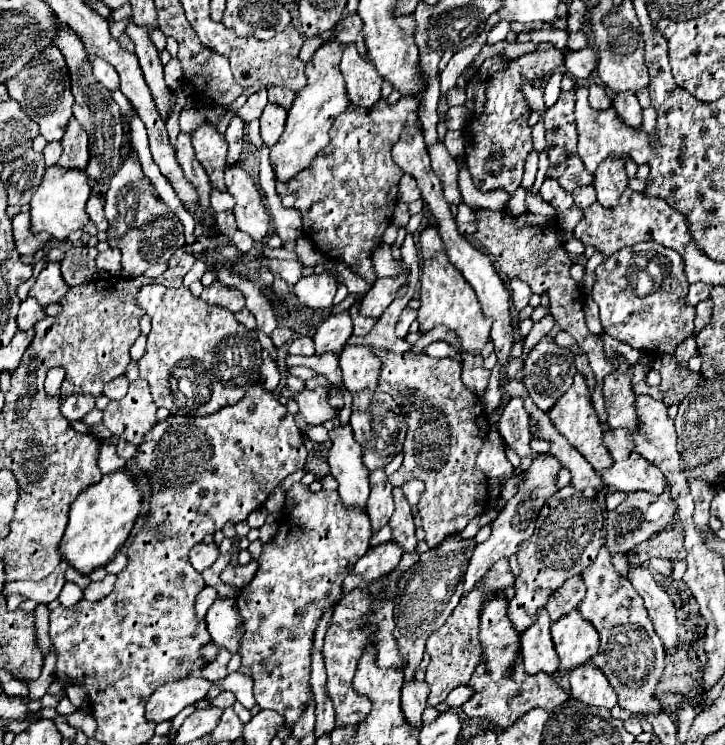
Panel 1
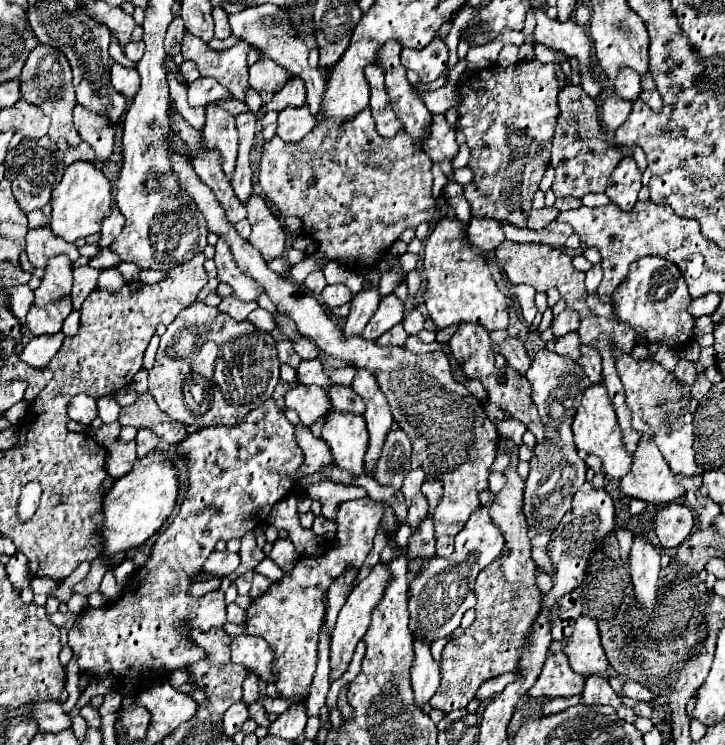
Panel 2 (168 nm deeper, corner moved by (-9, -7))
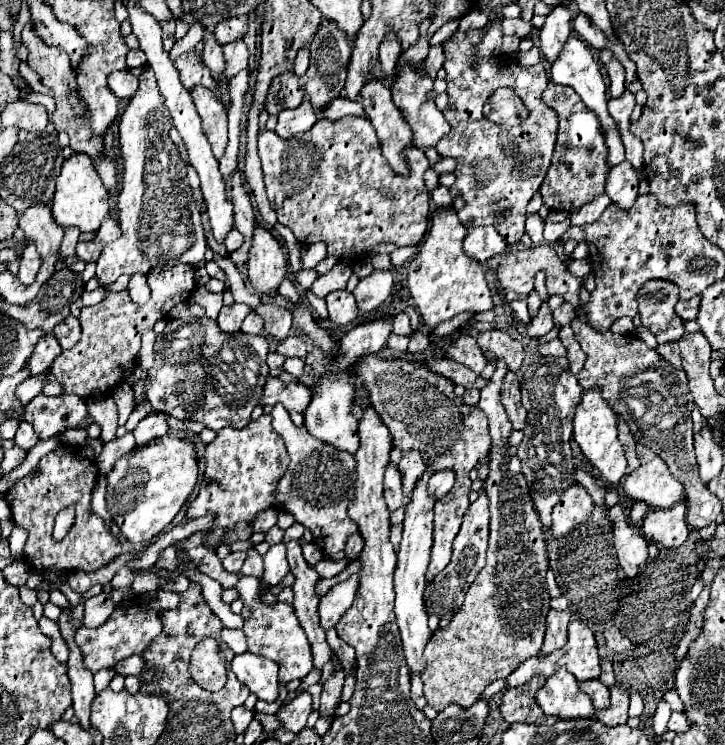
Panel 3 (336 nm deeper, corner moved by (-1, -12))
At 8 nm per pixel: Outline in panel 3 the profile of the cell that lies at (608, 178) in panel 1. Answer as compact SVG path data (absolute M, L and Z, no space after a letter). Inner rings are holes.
M623 162L609 170L605 180L605 194L621 208L631 208L637 198L639 178L637 172L631 168L631 164Z

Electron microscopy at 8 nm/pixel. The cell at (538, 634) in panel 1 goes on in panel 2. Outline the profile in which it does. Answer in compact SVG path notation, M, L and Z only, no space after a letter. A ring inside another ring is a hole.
M549 653L537 683L529 689L531 697L571 697L581 695L583 677L577 675L567 661L565 653Z

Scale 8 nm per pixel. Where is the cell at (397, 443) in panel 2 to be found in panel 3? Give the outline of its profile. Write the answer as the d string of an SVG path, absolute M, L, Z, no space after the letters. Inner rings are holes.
M389 464L387 466L387 472L385 472L385 500L387 500L389 510L403 508L411 500L409 496L403 496L401 474L399 474L399 470L397 470L395 464Z

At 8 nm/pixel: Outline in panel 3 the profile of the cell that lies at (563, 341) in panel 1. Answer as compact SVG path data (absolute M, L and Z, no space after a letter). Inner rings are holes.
M559 338L539 344L539 354L541 356L567 356L567 352L565 352L565 348L563 348Z

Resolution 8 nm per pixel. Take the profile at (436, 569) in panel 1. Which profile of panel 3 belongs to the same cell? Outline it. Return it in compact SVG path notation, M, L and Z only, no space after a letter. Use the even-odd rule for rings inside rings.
M485 486L479 490L479 498L469 506L469 510L463 516L463 524L461 530L453 542L453 558L451 564L439 574L435 576L433 582L427 584L427 606L435 606L435 604L443 604L447 594L467 594L469 586L473 584L473 580L477 578L477 574L483 570L485 566L485 550L487 550L487 538L489 538L489 498L485 494Z

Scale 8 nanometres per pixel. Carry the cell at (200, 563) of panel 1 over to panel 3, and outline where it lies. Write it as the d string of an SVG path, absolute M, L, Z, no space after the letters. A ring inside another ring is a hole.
M233 552L223 560L223 566L225 566L227 572L239 572L245 558L247 558L247 552Z

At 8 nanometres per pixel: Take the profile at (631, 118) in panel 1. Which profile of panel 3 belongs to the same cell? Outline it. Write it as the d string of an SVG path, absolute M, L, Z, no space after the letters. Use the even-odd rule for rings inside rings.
M601 50L599 54L599 60L605 64L605 70L609 74L609 80L611 80L611 96L621 96L625 92L625 70L623 70L623 64L613 56L611 50Z

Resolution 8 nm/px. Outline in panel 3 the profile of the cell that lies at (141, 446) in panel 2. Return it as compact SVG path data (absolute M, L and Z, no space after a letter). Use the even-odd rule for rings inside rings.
M153 412L153 414L145 416L133 430L133 434L137 438L137 446L145 446L155 438L165 436L167 432L169 432L169 424L167 424L167 416L163 412Z

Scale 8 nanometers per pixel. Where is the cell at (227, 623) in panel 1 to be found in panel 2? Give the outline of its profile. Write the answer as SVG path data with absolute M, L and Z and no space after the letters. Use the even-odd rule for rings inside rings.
M247 633L231 637L231 661L245 665L263 681L275 681L271 679L271 659L271 647L267 647L265 639Z

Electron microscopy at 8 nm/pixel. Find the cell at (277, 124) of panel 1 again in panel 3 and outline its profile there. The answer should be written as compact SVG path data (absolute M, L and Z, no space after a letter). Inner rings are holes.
M305 98L299 108L283 110L283 112L279 114L279 122L277 122L275 132L277 132L279 136L283 136L283 138L289 138L289 136L293 136L293 134L307 132L315 122L317 122L317 116L315 116L311 104L307 104L307 98Z

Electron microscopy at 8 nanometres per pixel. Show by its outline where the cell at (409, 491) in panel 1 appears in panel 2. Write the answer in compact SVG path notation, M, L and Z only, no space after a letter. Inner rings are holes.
M435 479L425 481L425 483L421 485L421 491L423 491L423 495L427 497L429 507L435 509L435 505L439 503L439 499L441 499L441 495L443 495L443 487L441 487L441 483L435 483Z

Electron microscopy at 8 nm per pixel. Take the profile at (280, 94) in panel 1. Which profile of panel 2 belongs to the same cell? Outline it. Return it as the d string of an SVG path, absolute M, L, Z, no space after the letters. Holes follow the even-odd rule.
M291 77L291 81L287 81L269 101L269 109L273 111L281 111L285 107L303 107L305 105L305 87L303 87L303 79L299 77Z

